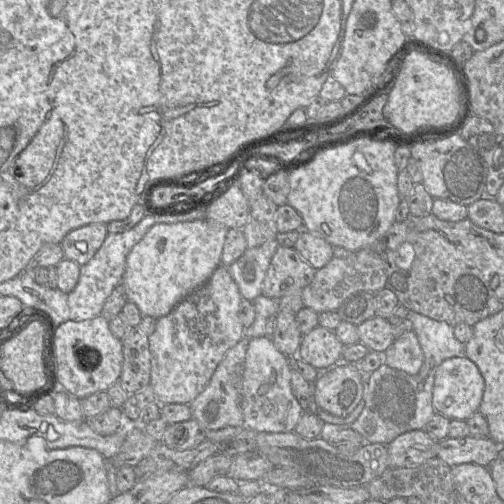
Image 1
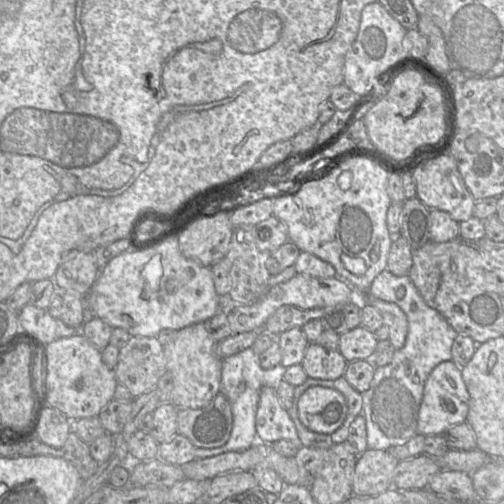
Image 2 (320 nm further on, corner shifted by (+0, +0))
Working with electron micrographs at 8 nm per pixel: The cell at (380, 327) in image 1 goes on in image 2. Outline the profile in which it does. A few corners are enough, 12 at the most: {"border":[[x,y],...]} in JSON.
{"border":[[359,325],[340,335],[348,361],[371,360],[378,340]]}

